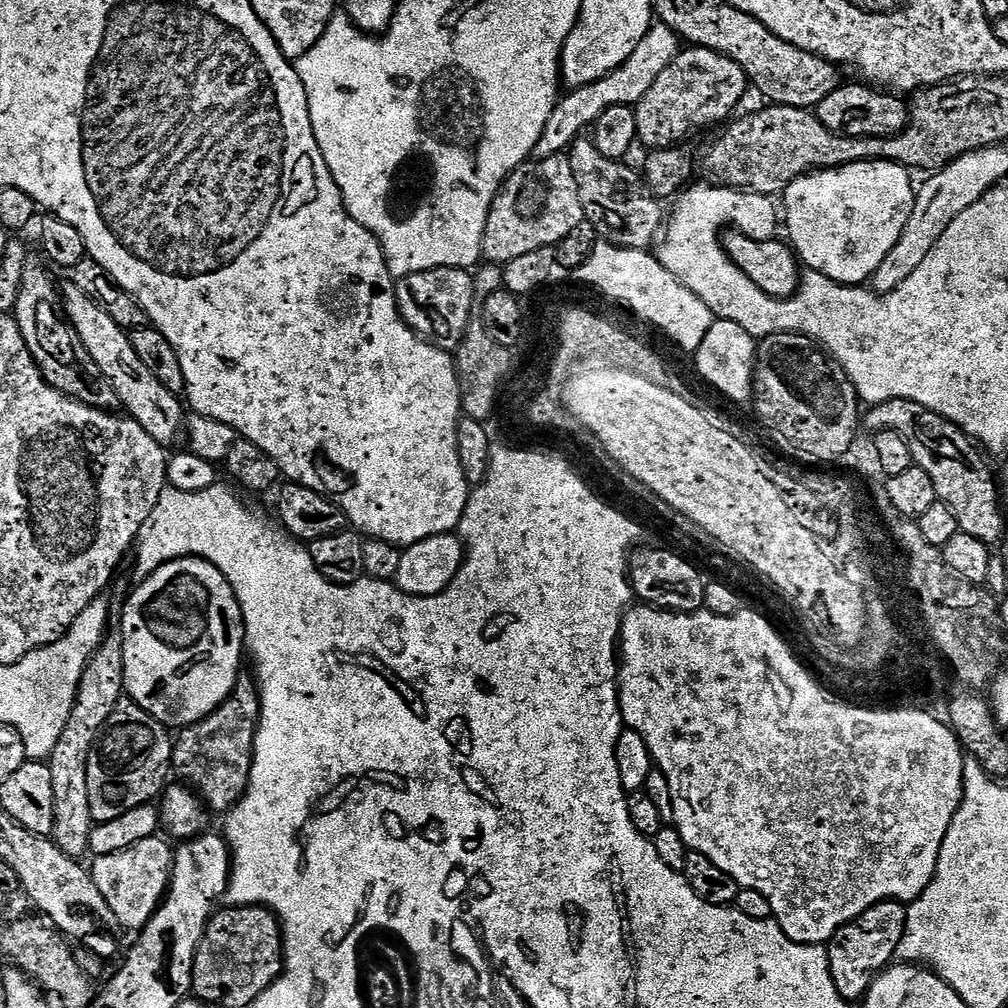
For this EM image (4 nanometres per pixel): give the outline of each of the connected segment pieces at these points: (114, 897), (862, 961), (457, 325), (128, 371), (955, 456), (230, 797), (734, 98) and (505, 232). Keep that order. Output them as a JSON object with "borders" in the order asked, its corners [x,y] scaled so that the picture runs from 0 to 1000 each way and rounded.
{"borders":[[[[158,828],[145,831],[141,835],[137,835],[133,839],[129,839],[125,843],[121,843],[117,847],[105,847],[104,849],[94,850],[89,857],[89,864],[93,871],[93,879],[97,879],[101,891],[105,891],[109,903],[113,903],[113,907],[117,911],[120,922],[138,923],[147,918],[151,914],[151,909],[162,895],[163,890],[167,888],[167,878],[171,875],[171,854],[173,852],[173,841],[166,832],[159,833]]],[[[877,893],[874,897],[863,899],[851,911],[847,911],[839,919],[835,919],[821,934],[821,953],[823,954],[823,966],[827,970],[827,978],[831,978],[831,986],[836,992],[842,994],[856,993],[861,987],[863,978],[869,972],[870,968],[886,955],[891,938],[897,930],[899,915],[901,914],[900,900],[892,893]]],[[[432,266],[396,275],[392,279],[392,284],[393,303],[397,314],[415,332],[429,338],[434,345],[441,347],[455,345],[474,302],[472,278],[468,273],[469,271],[462,266]]],[[[70,280],[64,281],[62,286],[62,310],[71,323],[78,344],[87,348],[86,356],[107,376],[113,391],[117,391],[119,405],[133,419],[137,419],[137,423],[141,423],[141,427],[145,427],[145,431],[149,431],[153,438],[170,442],[178,433],[180,436],[185,425],[184,402],[180,394],[165,387],[165,383],[161,383],[161,379],[157,379],[157,375],[153,375],[153,371],[149,371],[148,365],[138,357],[137,351],[133,351],[130,332],[119,325],[117,319],[111,318],[105,313],[105,308],[98,306]]],[[[884,397],[864,402],[856,410],[855,421],[865,431],[890,429],[899,435],[906,461],[917,466],[927,478],[929,494],[946,506],[946,514],[950,514],[953,528],[981,542],[988,542],[995,534],[996,504],[992,501],[988,472],[983,462],[976,457],[977,449],[949,421],[943,421],[927,407],[919,407],[919,403],[911,403],[911,399],[902,397]]],[[[242,669],[235,674],[232,685],[213,704],[194,718],[178,723],[171,739],[171,761],[180,775],[191,782],[202,793],[211,807],[225,807],[234,801],[246,782],[246,773],[250,763],[250,745],[254,739],[254,722],[258,719],[258,684],[249,670]]],[[[692,46],[676,49],[629,105],[632,140],[646,150],[670,146],[678,142],[677,139],[689,127],[700,127],[718,118],[721,120],[743,87],[742,75],[736,65],[724,57]]],[[[563,154],[541,155],[531,161],[533,163],[524,161],[511,167],[492,191],[486,204],[486,212],[482,216],[482,228],[478,236],[478,254],[481,259],[499,264],[510,256],[518,256],[518,252],[526,252],[526,248],[547,246],[558,240],[558,236],[562,236],[562,232],[565,232],[565,228],[569,228],[569,224],[573,224],[579,218],[577,196],[573,196],[573,181],[569,181]]]]}

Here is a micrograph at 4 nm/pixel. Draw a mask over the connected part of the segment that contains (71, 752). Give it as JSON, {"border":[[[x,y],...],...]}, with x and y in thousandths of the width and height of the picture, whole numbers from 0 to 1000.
{"border":[[[111,625],[104,630],[97,645],[89,653],[77,681],[73,704],[69,704],[65,724],[62,724],[58,740],[54,740],[46,755],[50,772],[54,772],[54,823],[51,832],[56,834],[66,849],[79,851],[87,845],[89,823],[93,816],[89,808],[89,784],[85,781],[87,753],[95,733],[99,731],[109,708],[113,708],[113,704],[120,698],[124,687],[123,631],[118,625]]]}

